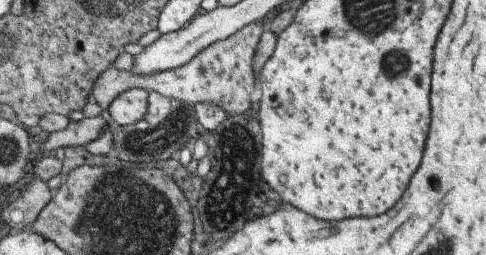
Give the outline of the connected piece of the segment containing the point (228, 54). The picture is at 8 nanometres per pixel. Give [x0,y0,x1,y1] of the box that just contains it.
[138,22,264,115]

